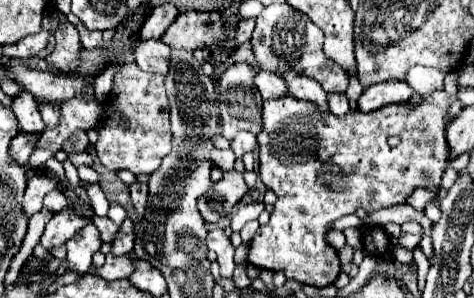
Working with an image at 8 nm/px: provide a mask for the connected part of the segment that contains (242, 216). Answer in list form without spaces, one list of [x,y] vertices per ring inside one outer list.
[[[246,205],[246,209],[242,209],[242,211],[236,209],[236,213],[230,219],[230,229],[234,233],[238,233],[250,219],[256,219],[256,213],[262,213],[262,209],[264,209],[262,205]]]

